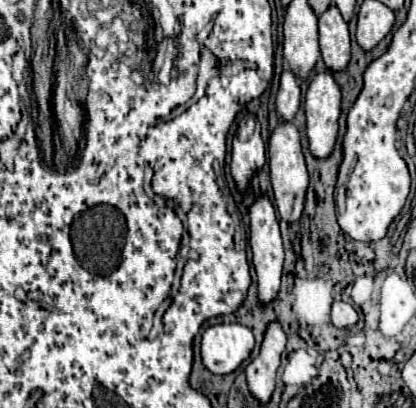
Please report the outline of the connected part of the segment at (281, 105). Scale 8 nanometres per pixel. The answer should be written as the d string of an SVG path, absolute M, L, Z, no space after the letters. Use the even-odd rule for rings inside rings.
M284 70L282 78L280 78L280 90L278 90L278 96L276 96L276 110L280 112L282 120L292 122L298 108L300 108L298 80L290 70Z

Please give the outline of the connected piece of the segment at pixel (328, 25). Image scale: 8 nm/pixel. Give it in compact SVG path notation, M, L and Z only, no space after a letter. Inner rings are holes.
M332 4L318 18L320 28L320 52L330 72L340 72L350 62L350 36L348 24L342 20L338 8Z

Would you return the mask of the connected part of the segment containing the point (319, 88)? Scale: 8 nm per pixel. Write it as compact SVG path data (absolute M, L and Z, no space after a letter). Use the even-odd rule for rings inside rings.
M330 72L312 78L306 92L306 132L314 158L328 158L334 152L340 118L340 88Z

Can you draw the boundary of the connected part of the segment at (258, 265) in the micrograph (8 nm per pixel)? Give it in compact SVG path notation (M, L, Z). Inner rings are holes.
M266 196L258 198L250 208L250 248L252 248L252 254L254 254L252 262L254 262L254 268L256 268L256 276L258 276L258 300L260 300L260 304L270 304L270 302L276 300L278 290L280 290L284 248L282 248L276 210Z

